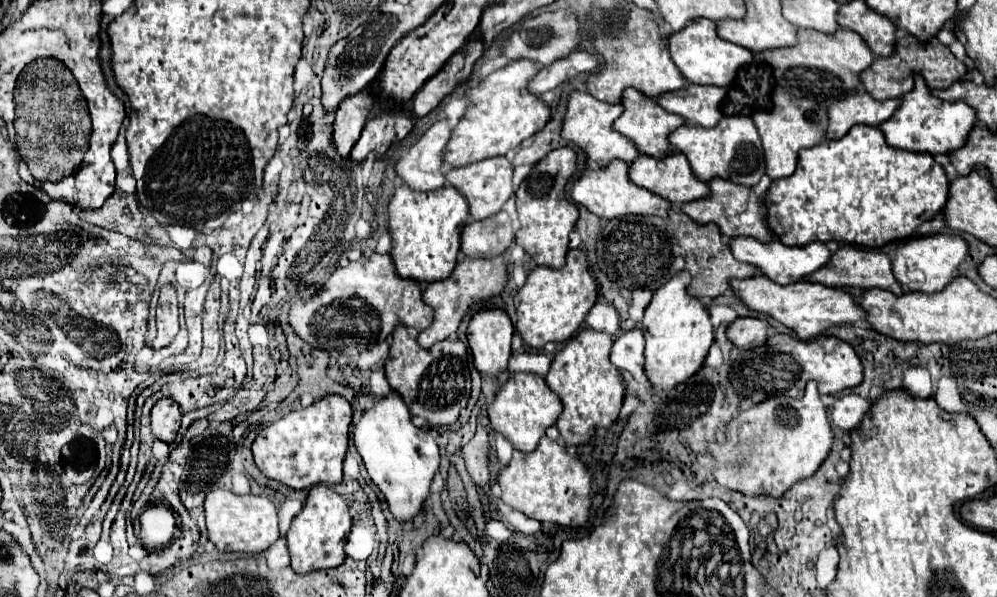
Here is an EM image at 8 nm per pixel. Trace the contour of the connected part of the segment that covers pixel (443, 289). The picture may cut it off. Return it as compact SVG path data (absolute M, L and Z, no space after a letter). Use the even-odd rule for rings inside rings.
M504 255L498 257L490 257L490 259L470 259L464 257L462 261L456 263L454 271L450 277L442 279L442 281L434 281L426 287L422 299L424 303L428 303L434 309L434 321L430 327L426 327L420 335L418 335L418 343L422 347L430 347L438 341L448 339L452 333L458 331L462 319L466 315L470 315L472 311L486 307L490 303L490 299L498 297L504 287L508 285L508 261Z

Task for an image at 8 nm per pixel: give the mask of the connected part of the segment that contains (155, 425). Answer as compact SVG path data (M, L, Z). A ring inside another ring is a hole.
M160 399L154 407L152 407L152 433L156 439L164 441L164 443L172 443L176 439L178 427L180 427L180 409L172 399Z

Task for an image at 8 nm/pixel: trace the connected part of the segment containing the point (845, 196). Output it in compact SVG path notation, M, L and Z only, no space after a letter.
M854 125L838 141L820 143L814 149L802 149L794 177L772 181L772 187L766 195L766 207L770 209L770 217L782 225L782 233L778 233L778 237L786 245L804 247L814 241L838 241L862 247L882 247L892 241L914 237L916 229L924 221L930 221L942 213L948 201L948 191L950 181L946 171L930 153L894 149L886 143L884 133L878 127Z

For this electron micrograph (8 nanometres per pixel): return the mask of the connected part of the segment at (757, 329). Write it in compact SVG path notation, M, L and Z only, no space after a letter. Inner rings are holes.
M742 317L730 323L728 327L728 339L742 349L754 349L760 345L766 345L770 337L770 323L766 319L758 317Z

